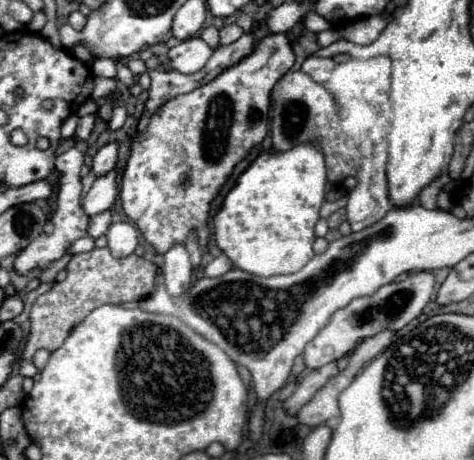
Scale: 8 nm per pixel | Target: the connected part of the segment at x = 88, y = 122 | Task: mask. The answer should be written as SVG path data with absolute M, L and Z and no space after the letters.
M89 113L85 117L79 119L79 125L77 125L77 131L75 131L75 137L77 139L89 139L93 127L95 127L95 121L97 121L97 115L95 113Z

